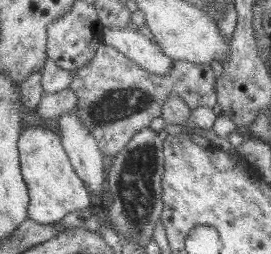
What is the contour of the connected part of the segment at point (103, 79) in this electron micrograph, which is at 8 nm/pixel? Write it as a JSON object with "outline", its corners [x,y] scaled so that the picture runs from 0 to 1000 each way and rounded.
{"outline":[[[373,169],[343,240],[303,276],[273,280],[269,299],[255,346],[295,382],[273,441],[365,555],[369,587],[402,630],[465,587],[502,524],[554,500],[554,484],[598,453],[598,413],[635,370],[657,370],[708,433],[782,425],[804,394],[801,303],[782,256],[649,236],[638,287],[590,299],[528,272],[439,193],[391,169]]]}

